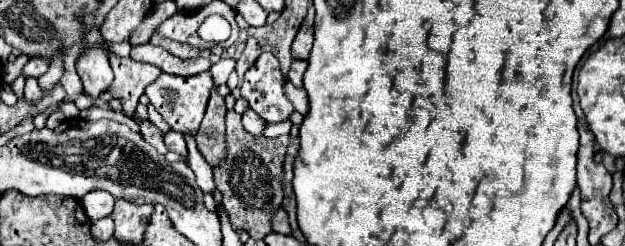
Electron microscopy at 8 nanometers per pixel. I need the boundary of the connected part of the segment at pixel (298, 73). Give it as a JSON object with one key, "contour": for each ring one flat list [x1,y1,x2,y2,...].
{"contour":[[294,60,292,62,292,68,288,72,288,80,294,84,294,86,300,86,304,88,304,70,308,68,308,62,306,60]]}

